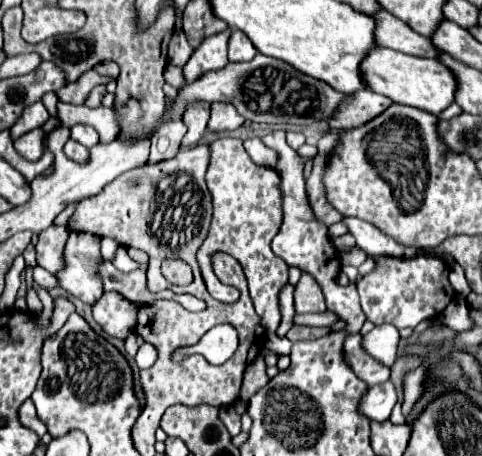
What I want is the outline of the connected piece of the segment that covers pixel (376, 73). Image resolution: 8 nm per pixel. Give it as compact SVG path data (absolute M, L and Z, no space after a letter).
M376 48L372 54L368 54L368 60L364 60L364 76L368 78L368 86L376 94L388 96L392 102L414 106L420 110L426 110L430 114L440 114L446 110L456 96L458 80L448 66L444 66L440 60L430 58L418 58L412 54L402 54L392 48Z

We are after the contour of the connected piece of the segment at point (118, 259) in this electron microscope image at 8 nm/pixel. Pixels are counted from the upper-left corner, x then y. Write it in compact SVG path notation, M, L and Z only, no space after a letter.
M122 246L118 248L112 264L114 264L120 272L124 272L124 274L130 274L130 272L134 272L134 270L140 268L140 262L134 262L134 260L126 254L126 248L122 248Z

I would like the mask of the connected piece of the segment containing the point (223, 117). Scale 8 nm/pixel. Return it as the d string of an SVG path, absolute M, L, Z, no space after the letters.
M226 102L212 104L212 116L208 122L210 132L230 132L230 130L240 128L242 124L244 124L244 118L240 118L240 114L236 114L236 108L232 104L226 104Z

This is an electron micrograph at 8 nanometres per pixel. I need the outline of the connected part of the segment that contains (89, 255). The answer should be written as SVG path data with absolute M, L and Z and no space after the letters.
M70 232L64 256L66 268L64 274L58 274L60 286L82 302L90 306L96 304L96 300L100 300L104 292L100 276L100 238L94 234Z

